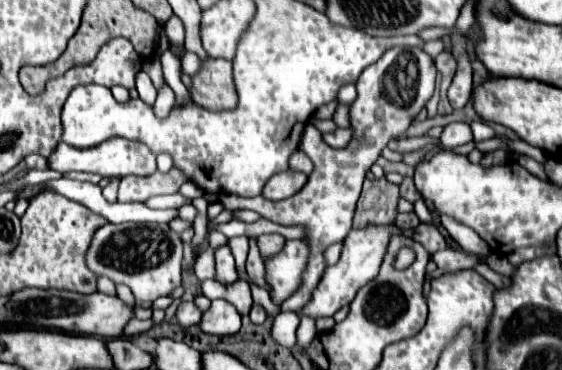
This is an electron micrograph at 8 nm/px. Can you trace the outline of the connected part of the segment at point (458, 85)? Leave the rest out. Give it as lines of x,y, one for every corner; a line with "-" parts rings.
454,34
454,58
458,60
458,70
456,70
456,76
452,80
452,86
448,90
450,94
450,102
452,102
452,108
462,108
468,98
470,98
470,92
472,92
472,68
470,68
470,60
468,60
468,54
464,52
464,40
460,34

